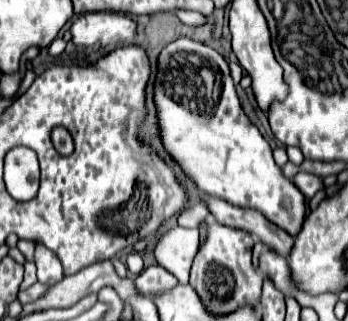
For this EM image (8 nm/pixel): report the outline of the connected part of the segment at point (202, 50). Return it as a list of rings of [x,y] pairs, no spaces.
[[[191,38],[167,44],[157,58],[153,102],[165,152],[199,190],[241,208],[257,208],[291,236],[297,234],[305,218],[305,196],[283,176],[269,144],[243,114],[227,60],[217,50]]]

